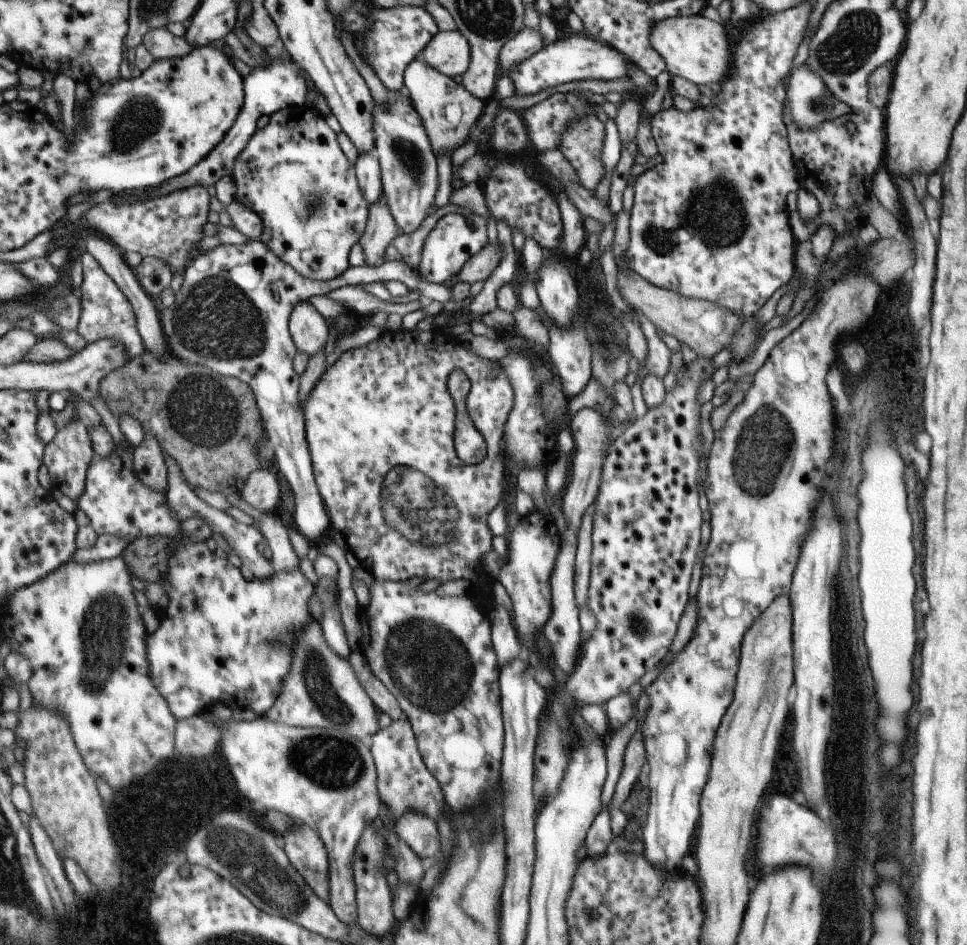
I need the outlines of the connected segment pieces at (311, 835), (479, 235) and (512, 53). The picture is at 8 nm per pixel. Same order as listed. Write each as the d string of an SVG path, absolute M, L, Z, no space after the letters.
M307 826L287 830L283 836L283 850L289 864L303 878L313 894L327 905L328 856L319 835Z
M447 213L440 217L435 226L429 231L421 249L420 273L422 278L428 283L445 284L453 275L459 272L464 262L469 260L474 254L478 254L487 243L486 220L477 215L470 214L463 217L458 213Z
M522 28L500 48L498 54L499 76L508 74L508 69L528 59L542 48L542 40L537 29Z

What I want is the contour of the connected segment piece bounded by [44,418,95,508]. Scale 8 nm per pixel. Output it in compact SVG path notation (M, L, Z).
M78 418L65 424L63 428L57 429L57 436L53 442L45 444L44 464L49 468L52 476L52 484L57 487L65 496L78 508L78 498L81 496L84 487L84 480L88 469L88 464L95 456L90 438L86 428Z

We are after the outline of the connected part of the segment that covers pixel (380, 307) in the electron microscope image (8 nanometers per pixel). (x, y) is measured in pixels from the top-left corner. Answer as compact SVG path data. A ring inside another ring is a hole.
M343 285L326 293L327 298L345 305L349 311L370 318L376 312L382 311L387 314L397 313L404 316L409 312L424 307L425 301L418 299L408 303L393 303L380 300L369 292L366 292L361 285Z

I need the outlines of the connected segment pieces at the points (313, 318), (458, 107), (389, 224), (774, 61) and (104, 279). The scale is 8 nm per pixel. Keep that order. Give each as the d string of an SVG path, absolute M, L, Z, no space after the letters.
M307 301L293 307L288 318L288 331L299 353L309 358L323 349L327 342L326 322Z
M419 57L404 68L402 81L408 99L421 119L434 156L452 154L466 142L469 132L484 110L485 103L471 96L462 84L457 84L453 79L439 74Z
M382 196L369 207L364 231L356 242L362 248L363 265L376 267L383 263L385 248L397 235L397 227L394 225L390 210Z
M806 1L778 13L763 12L762 16L751 20L739 33L732 35L730 72L723 81L719 82L721 86L719 94L711 98L714 100L714 106L707 108L696 106L688 113L671 107L667 110L661 109L651 117L649 122L650 132L657 146L658 154L662 156L663 160L660 164L656 164L641 173L634 180L632 186L634 197L628 220L629 243L627 252L625 252L625 258L629 261L629 266L649 284L680 294L682 297L711 301L713 304L721 305L725 309L731 309L731 312L737 313L743 318L751 318L779 286L783 286L792 278L795 269L793 251L797 244L789 226L788 211L785 208L785 195L789 194L789 192L796 193L800 186L798 183L799 175L796 167L793 166L787 131L784 125L784 112L782 110L784 109L783 101L786 94L781 82L788 74L791 60L795 56L795 50L802 41L803 30L805 30L807 17L812 8L813 3Z
M85 253L80 258L82 268L82 282L80 290L80 315L76 326L76 333L88 343L101 339L113 339L119 343L126 352L127 360L141 356L144 350L141 337L136 329L134 312L129 301L115 286L115 283L99 268L99 264Z

